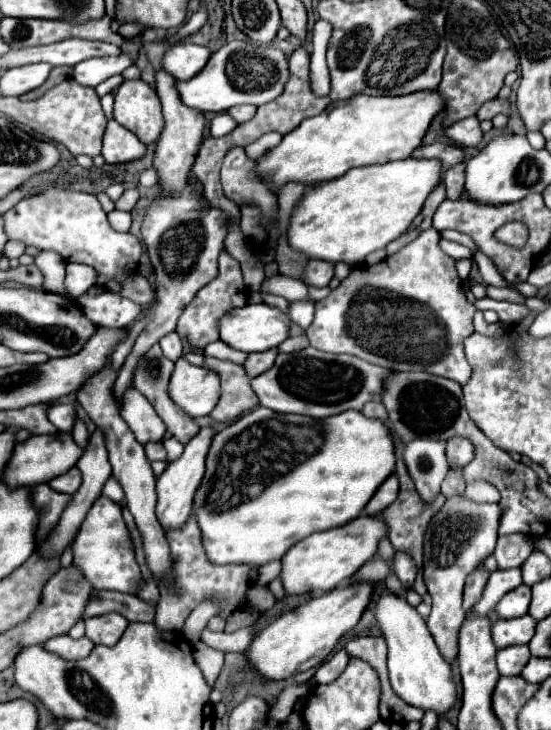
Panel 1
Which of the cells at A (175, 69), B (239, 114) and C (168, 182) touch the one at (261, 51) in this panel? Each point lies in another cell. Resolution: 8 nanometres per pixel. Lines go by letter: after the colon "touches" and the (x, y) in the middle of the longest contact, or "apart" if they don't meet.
A: touches (197, 71)
B: touches (241, 104)
C: touches (182, 102)

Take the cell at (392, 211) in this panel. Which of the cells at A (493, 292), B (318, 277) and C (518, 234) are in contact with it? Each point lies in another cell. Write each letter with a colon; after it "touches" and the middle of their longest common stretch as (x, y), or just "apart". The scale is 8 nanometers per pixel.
A: apart
B: touches (323, 260)
C: apart

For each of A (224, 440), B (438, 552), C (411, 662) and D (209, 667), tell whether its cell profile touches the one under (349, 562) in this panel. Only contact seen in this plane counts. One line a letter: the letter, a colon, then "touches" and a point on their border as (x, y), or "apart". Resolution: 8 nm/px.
A: touches (321, 531)
B: apart
C: apart
D: apart

